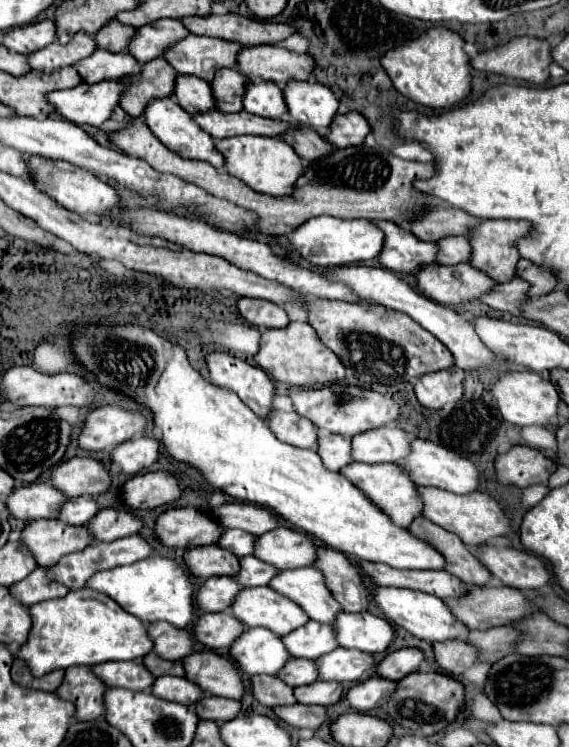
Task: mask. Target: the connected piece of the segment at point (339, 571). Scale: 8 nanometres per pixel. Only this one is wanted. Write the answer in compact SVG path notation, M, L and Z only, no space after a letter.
M327 546L317 548L317 560L313 566L323 572L325 584L341 604L345 612L363 612L369 604L369 590L363 586L361 570L349 562L343 552L335 552Z

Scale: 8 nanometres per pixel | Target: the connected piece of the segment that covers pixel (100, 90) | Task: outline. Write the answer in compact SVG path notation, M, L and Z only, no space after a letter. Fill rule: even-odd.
M105 80L97 84L79 84L69 90L51 92L47 98L55 106L55 112L75 124L101 126L107 122L123 96L123 84L119 80Z

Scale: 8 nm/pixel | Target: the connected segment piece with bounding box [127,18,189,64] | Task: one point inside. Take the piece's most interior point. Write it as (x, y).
(150, 42)

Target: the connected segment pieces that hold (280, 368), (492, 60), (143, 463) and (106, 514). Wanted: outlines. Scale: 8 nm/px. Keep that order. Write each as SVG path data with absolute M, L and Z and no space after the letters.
M291 322L281 330L265 330L259 340L255 362L269 376L289 386L323 388L345 378L345 366L341 364L341 360L327 346L321 344L317 332L307 322Z
M513 38L499 50L487 50L471 58L475 70L485 70L533 84L545 84L549 80L551 44L539 38Z
M131 438L109 454L111 464L117 464L123 474L141 474L159 458L159 442L155 438Z
M103 508L95 520L87 522L87 530L97 542L111 542L139 532L141 520L125 508Z

